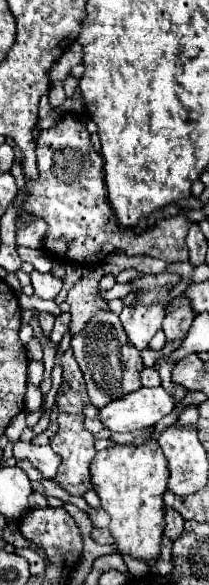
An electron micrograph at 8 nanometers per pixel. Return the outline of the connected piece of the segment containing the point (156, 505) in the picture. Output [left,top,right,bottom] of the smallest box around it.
[90,439,168,561]

